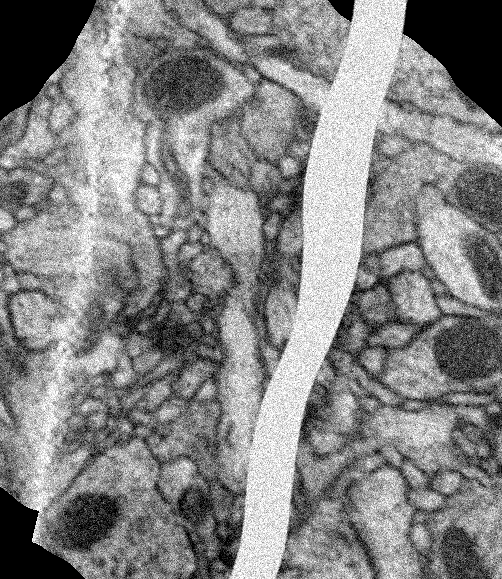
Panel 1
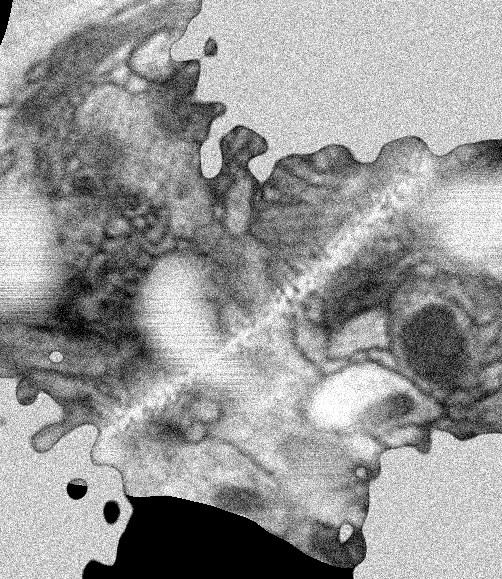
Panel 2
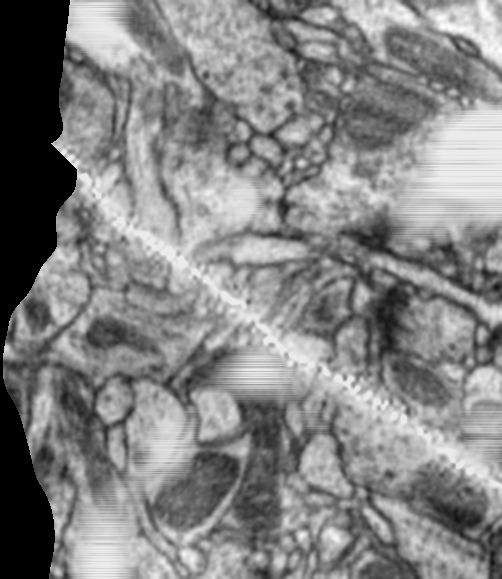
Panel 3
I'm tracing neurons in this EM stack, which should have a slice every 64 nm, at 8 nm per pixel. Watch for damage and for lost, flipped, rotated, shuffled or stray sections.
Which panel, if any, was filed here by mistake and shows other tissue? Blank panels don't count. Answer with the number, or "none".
none

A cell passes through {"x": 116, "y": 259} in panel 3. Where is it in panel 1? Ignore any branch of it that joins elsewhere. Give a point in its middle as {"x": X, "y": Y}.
{"x": 391, "y": 146}

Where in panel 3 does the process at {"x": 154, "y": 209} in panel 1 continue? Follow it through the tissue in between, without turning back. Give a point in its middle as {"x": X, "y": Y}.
{"x": 304, "y": 126}

